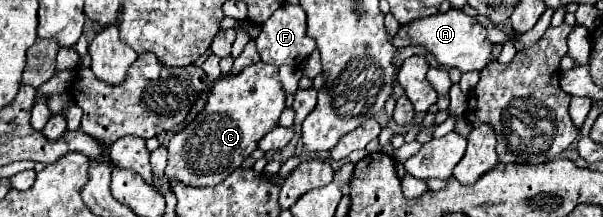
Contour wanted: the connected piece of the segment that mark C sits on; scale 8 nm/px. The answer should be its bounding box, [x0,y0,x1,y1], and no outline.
[166,62,286,186]

